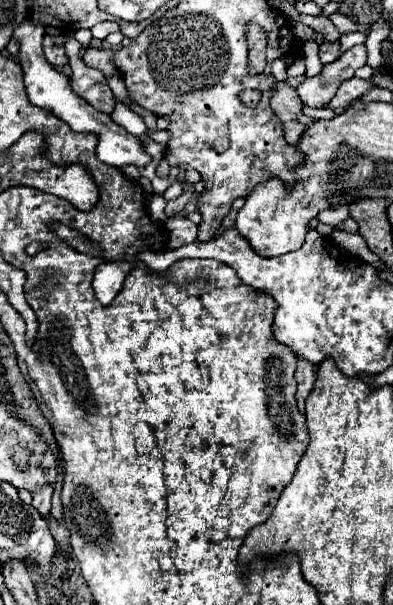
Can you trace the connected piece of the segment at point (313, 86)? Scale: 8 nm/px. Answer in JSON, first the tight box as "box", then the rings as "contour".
{"box":[297,45,367,109],"contour":[[[355,45],[351,47],[341,59],[329,63],[323,67],[323,71],[313,77],[305,79],[299,87],[297,93],[303,101],[303,105],[313,107],[313,109],[323,109],[329,105],[333,99],[335,91],[339,85],[347,79],[353,77],[353,73],[367,63],[367,47],[365,45]]]}

